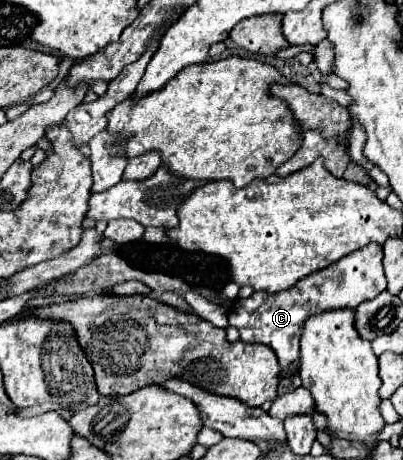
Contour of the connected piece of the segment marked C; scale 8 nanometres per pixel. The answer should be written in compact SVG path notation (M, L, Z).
M369 243L361 251L349 253L341 263L319 271L317 275L309 275L309 279L301 279L293 291L279 291L269 295L267 291L255 291L251 297L241 299L237 297L229 309L229 325L237 327L241 333L241 341L245 343L263 343L271 347L279 359L281 371L279 377L293 367L299 371L299 339L303 331L303 323L311 315L319 315L321 311L333 309L357 309L363 301L375 299L387 287L387 279L383 273L383 247L377 243Z

